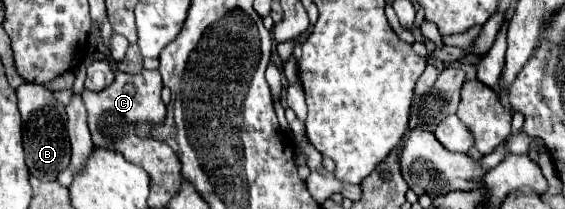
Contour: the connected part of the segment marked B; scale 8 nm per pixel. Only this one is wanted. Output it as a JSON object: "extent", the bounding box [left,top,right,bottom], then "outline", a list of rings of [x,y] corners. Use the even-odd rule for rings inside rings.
{"extent":[16,84,70,180],"outline":[[[20,84],[16,88],[18,110],[22,114],[22,138],[26,150],[26,166],[32,176],[42,180],[56,180],[56,176],[70,164],[70,142],[66,134],[66,110],[54,94],[38,84]]]}

